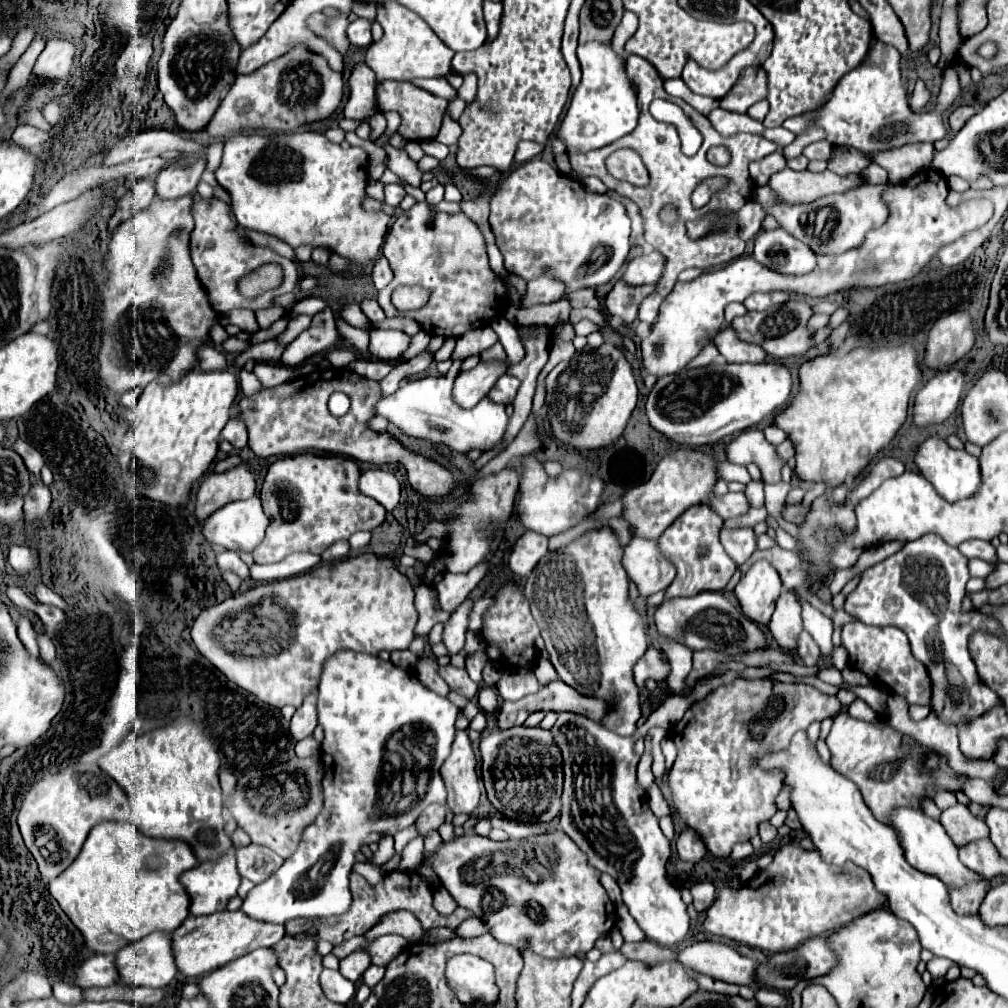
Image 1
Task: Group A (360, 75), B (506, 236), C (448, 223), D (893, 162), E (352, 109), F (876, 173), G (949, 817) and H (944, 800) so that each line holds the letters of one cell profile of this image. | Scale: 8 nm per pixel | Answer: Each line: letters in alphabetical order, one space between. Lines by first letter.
A E
B
C
D
F
G
H

